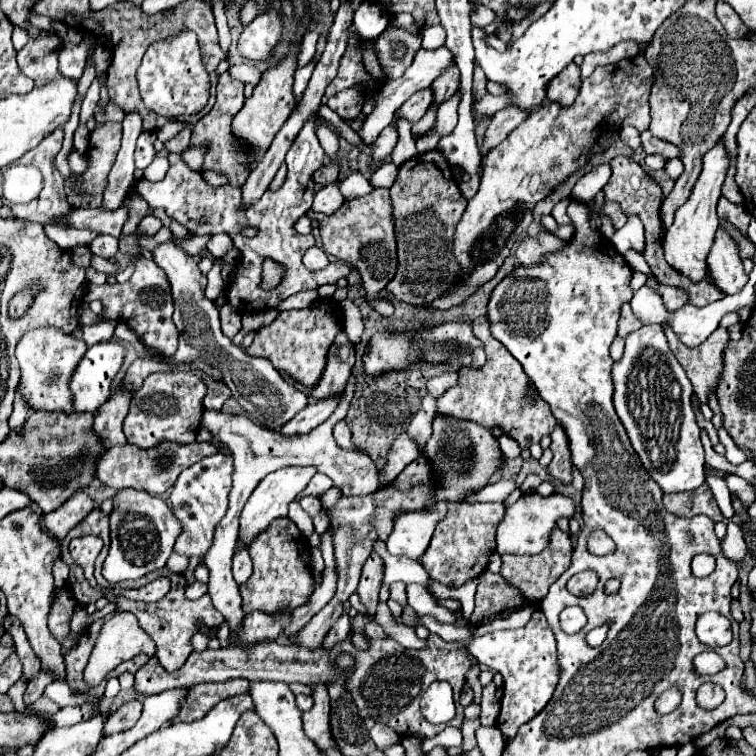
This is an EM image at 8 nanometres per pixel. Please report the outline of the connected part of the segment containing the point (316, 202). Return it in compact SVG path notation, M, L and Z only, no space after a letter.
M325 185L321 187L317 193L315 193L315 199L313 199L313 211L317 213L323 213L323 215L331 215L335 213L341 205L343 205L343 195L339 191L337 185Z

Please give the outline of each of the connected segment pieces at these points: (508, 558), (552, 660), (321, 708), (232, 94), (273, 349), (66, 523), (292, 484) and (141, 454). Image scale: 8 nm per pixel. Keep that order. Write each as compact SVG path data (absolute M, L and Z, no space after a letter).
M555 529L553 531L553 537L549 541L549 545L537 553L537 555L503 555L503 567L501 567L501 575L513 583L515 587L519 587L525 595L525 599L533 599L533 601L541 601L551 583L555 583L571 565L571 553L573 553L573 547L571 547L571 539L567 533L563 533L561 529Z
M541 609L533 611L529 623L515 631L495 631L483 637L475 637L469 633L469 627L455 627L437 623L433 617L421 617L419 625L425 625L431 633L437 633L445 641L461 641L469 647L471 655L477 657L479 663L495 669L503 675L503 699L501 699L501 713L497 719L497 727L503 731L505 741L511 741L517 729L533 719L551 699L555 685L559 681L559 665L557 665L557 647L553 631L547 625L545 615Z
M313 687L313 707L303 713L303 731L305 735L321 749L337 749L337 741L331 735L331 721L329 721L329 695L325 687Z
M223 73L217 83L217 101L215 101L213 109L195 123L195 129L191 133L193 147L201 147L201 145L207 147L203 171L217 171L217 173L225 175L229 179L229 185L233 185L233 187L241 187L245 183L245 177L249 177L249 167L243 165L239 161L239 153L235 153L237 147L243 143L231 131L233 117L239 113L241 107L243 107L243 83L233 79L229 73Z
M319 299L307 309L291 309L291 311L281 311L281 315L267 327L261 327L255 333L253 345L247 347L245 351L255 357L265 357L269 359L277 371L291 375L299 383L313 387L327 363L327 351L341 329L341 323L337 317L325 313L325 303Z
M77 491L69 501L65 501L59 509L43 515L45 529L55 537L63 539L73 527L77 527L89 513L93 511L93 501L85 491Z
M283 467L283 469L277 469L273 473L269 473L269 477L265 477L261 481L261 485L257 485L257 489L251 493L249 501L245 503L243 507L243 513L241 513L241 531L239 531L239 543L243 545L249 545L257 533L265 531L269 527L269 523L277 517L287 517L287 507L289 503L307 487L307 483L311 481L311 477L315 475L317 471L313 467Z
M163 441L161 445L157 445L157 449L137 449L137 445L117 445L113 449L109 449L107 453L103 453L103 457L97 463L97 477L103 485L111 487L111 489L121 489L121 487L135 487L135 489L143 489L151 495L163 495L167 493L179 473L191 465L195 465L197 461L201 461L207 455L217 453L217 447L209 441L205 443L193 443L193 445L173 445L169 441Z

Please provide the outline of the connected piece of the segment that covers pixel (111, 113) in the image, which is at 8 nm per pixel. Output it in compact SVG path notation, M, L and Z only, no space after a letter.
M109 102L104 109L97 105L94 111L97 122L99 119L101 119L101 122L104 122L104 119L107 119L108 121L117 121L121 123L124 119L124 115L124 111L117 107L117 105L113 105L111 102Z

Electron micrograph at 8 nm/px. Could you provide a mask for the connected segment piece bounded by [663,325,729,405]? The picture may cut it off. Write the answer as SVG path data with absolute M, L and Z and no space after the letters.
M663 325L663 331L667 335L673 355L683 365L689 381L693 383L699 401L707 405L709 393L717 391L721 379L723 353L725 353L725 345L729 343L729 331L725 327L717 327L709 335L709 339L703 341L697 349L689 349L687 345L681 345L681 341L677 341L677 335L673 333L673 329L669 329L669 325Z

